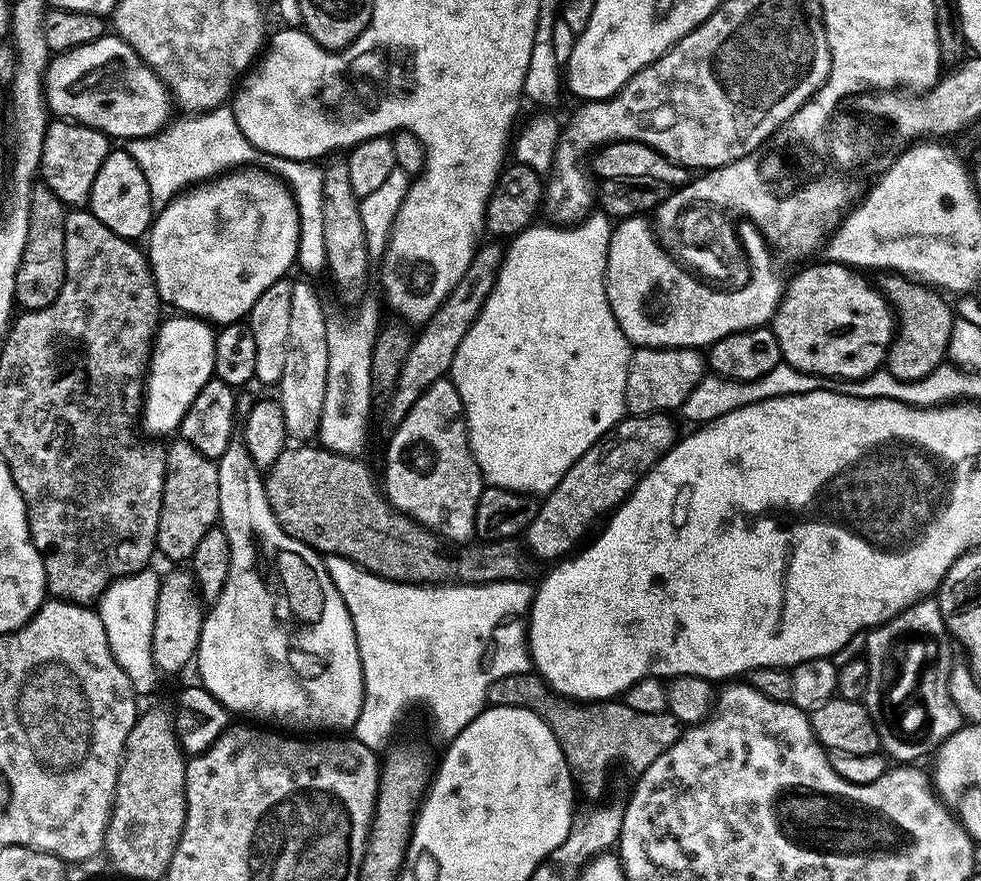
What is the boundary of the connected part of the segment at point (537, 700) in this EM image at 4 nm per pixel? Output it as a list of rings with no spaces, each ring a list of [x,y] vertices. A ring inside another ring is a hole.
[[[532,672],[514,674],[510,678],[502,678],[499,682],[494,682],[494,686],[490,686],[488,702],[493,708],[525,708],[534,714],[538,714],[538,718],[542,718],[542,722],[546,722],[546,726],[550,726],[554,738],[558,738],[558,742],[562,746],[562,754],[566,758],[566,762],[572,767],[573,773],[578,777],[578,784],[583,795],[585,792],[592,799],[592,802],[603,801],[600,799],[603,798],[604,791],[608,788],[608,767],[615,760],[621,760],[633,772],[633,777],[639,778],[644,775],[646,770],[650,770],[650,766],[666,750],[670,750],[670,746],[678,743],[682,735],[680,721],[671,714],[656,716],[654,714],[639,713],[638,710],[632,710],[625,702],[577,702],[565,700],[563,696],[557,696],[540,679],[539,675]]]

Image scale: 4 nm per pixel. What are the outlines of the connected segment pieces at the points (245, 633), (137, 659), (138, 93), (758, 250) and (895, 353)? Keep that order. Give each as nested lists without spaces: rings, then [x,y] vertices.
[[[233,442],[224,457],[218,461],[218,494],[220,495],[220,524],[224,529],[226,538],[230,538],[230,550],[232,551],[232,561],[230,562],[230,578],[226,578],[226,590],[214,601],[214,605],[207,613],[204,628],[201,631],[201,642],[198,653],[198,665],[200,664],[199,683],[222,706],[228,709],[229,713],[241,712],[244,716],[253,716],[253,721],[263,722],[272,726],[277,720],[281,724],[281,729],[292,734],[344,734],[347,730],[355,729],[358,718],[362,714],[364,705],[364,671],[362,670],[362,658],[358,650],[358,638],[354,630],[354,622],[350,618],[350,610],[338,594],[338,586],[330,578],[330,574],[324,565],[325,557],[321,556],[310,546],[290,538],[286,530],[274,518],[274,510],[270,510],[268,495],[264,489],[265,477],[261,469],[256,467],[242,442]]]
[[[152,570],[139,572],[127,580],[117,580],[106,595],[98,601],[98,611],[106,626],[110,646],[118,666],[126,670],[130,682],[137,693],[152,692],[156,688],[158,671],[152,653],[152,635],[154,634],[156,603],[160,593],[161,577],[155,576]]]
[[[105,34],[98,42],[90,42],[90,46],[57,55],[48,65],[46,95],[53,117],[86,124],[116,142],[161,135],[173,119],[174,100],[168,87],[155,70],[115,34]]]
[[[635,216],[629,220],[621,220],[613,227],[612,241],[610,242],[610,254],[608,255],[608,269],[606,270],[606,294],[610,298],[610,310],[614,310],[614,318],[618,318],[618,326],[622,326],[622,334],[637,349],[641,348],[694,348],[697,350],[707,350],[713,344],[722,342],[722,338],[728,338],[739,332],[749,332],[755,328],[767,328],[771,325],[776,316],[776,311],[780,305],[780,299],[784,296],[786,287],[785,281],[780,281],[780,276],[776,273],[776,268],[772,265],[773,253],[770,251],[768,244],[765,243],[763,234],[754,223],[744,222],[739,225],[739,239],[747,253],[748,262],[751,265],[751,280],[744,287],[737,287],[735,290],[713,290],[704,280],[697,278],[689,272],[689,269],[681,266],[675,259],[673,261],[668,257],[668,252],[662,245],[656,241],[656,232],[652,229],[651,219]]]
[[[884,274],[881,277],[878,287],[891,304],[898,321],[896,338],[888,349],[886,370],[902,382],[918,382],[934,374],[934,370],[945,367],[957,313],[952,304],[948,305],[944,301],[947,299],[937,289],[929,288],[927,284],[895,274]]]

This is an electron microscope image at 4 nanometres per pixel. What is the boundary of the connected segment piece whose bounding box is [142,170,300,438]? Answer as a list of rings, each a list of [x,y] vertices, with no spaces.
[[[233,170],[209,183],[201,184],[193,187],[191,190],[185,191],[183,194],[177,196],[176,199],[171,200],[169,204],[165,204],[159,209],[158,215],[155,217],[154,223],[146,237],[146,255],[148,261],[152,263],[152,273],[156,279],[161,301],[167,307],[169,304],[170,307],[177,308],[178,311],[185,312],[188,315],[176,316],[173,320],[165,319],[156,333],[156,342],[152,350],[152,363],[148,366],[148,379],[144,394],[144,411],[142,413],[142,428],[145,433],[148,431],[152,435],[149,437],[164,438],[160,436],[168,436],[171,432],[173,434],[179,433],[182,422],[186,418],[188,411],[194,406],[198,394],[202,394],[204,387],[216,375],[215,348],[218,332],[216,328],[212,329],[204,320],[209,320],[212,324],[218,324],[217,326],[241,323],[245,318],[251,317],[258,298],[262,298],[262,294],[266,294],[266,290],[270,290],[270,286],[274,286],[279,280],[285,279],[289,275],[287,272],[292,267],[294,269],[297,267],[300,258],[300,212],[296,209],[296,199],[292,196],[288,185],[283,180],[272,174],[267,176],[264,172],[252,171],[256,170]]]

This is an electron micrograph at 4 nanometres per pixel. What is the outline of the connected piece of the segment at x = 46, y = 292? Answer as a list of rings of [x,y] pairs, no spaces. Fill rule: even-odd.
[[[40,182],[30,194],[30,234],[16,275],[16,303],[24,312],[46,310],[58,302],[66,282],[66,218],[69,209]]]

